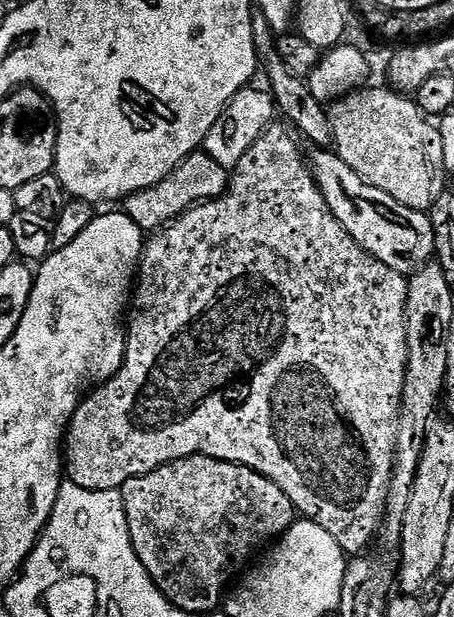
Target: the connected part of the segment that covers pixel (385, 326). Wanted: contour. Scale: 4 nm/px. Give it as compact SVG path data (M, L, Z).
M272 123L270 128L263 131L261 138L257 138L257 142L253 142L253 146L249 146L245 158L241 158L241 162L237 162L237 166L231 172L231 184L227 187L226 194L218 196L216 200L204 200L203 203L191 207L188 212L182 212L172 224L168 224L166 228L159 229L158 232L154 233L146 241L143 258L139 261L137 283L133 289L133 299L129 304L130 323L125 328L127 349L125 350L123 365L115 377L107 381L106 384L96 387L94 391L80 399L79 408L73 414L71 427L68 428L65 437L65 476L70 483L81 486L85 490L113 492L122 489L123 484L129 482L129 478L137 478L138 476L149 474L163 464L180 460L186 456L212 456L218 460L252 468L257 474L261 474L265 478L272 480L277 486L281 486L281 490L285 490L289 502L293 502L296 513L302 519L317 522L317 526L322 526L328 534L333 534L333 538L337 538L337 546L341 546L341 550L346 552L348 557L354 558L368 551L367 547L374 542L375 535L378 534L379 527L383 524L383 516L386 517L388 515L387 495L391 489L391 475L395 466L399 411L403 405L405 374L407 373L408 277L403 276L397 270L389 270L389 266L385 266L385 262L377 262L377 258L373 258L373 254L369 254L361 246L357 246L357 242L353 242L353 238L345 230L345 226L341 226L341 222L337 222L337 218L333 218L333 210L329 210L329 202L325 202L325 198L315 181L315 175L311 173L308 157L305 155L305 152L303 156L298 143L300 144L300 141L297 139L296 133L286 123Z

